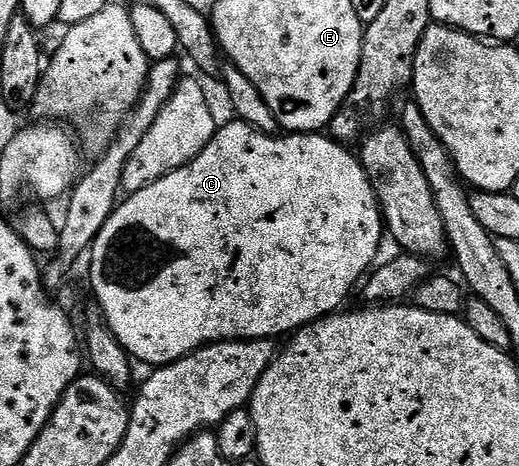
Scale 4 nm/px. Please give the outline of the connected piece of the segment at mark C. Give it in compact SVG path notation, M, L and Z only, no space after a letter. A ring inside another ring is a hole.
M240 121L232 122L226 127L225 124L218 126L209 144L190 163L132 192L126 203L125 200L118 202L111 217L98 233L97 240L91 244L93 260L89 263L89 283L93 286L92 298L103 309L109 332L138 364L153 363L154 368L159 368L166 363L174 363L176 359L185 358L207 343L223 343L227 339L276 340L277 335L296 333L308 323L314 323L316 319L323 319L344 308L345 298L352 293L353 286L357 282L358 286L378 262L381 234L384 236L387 228L369 175L363 169L360 158L354 152L352 155L346 144L337 142L325 133L285 133L278 137L264 135Z

